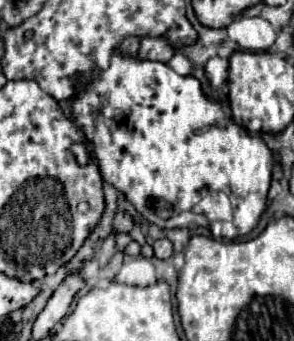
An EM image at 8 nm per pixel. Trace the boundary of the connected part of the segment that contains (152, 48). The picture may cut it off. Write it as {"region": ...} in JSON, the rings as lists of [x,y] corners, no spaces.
{"region":[[[144,37],[140,51],[138,51],[138,59],[146,59],[146,61],[160,61],[160,63],[168,63],[172,59],[174,51],[172,47],[162,39],[162,37]]]}

